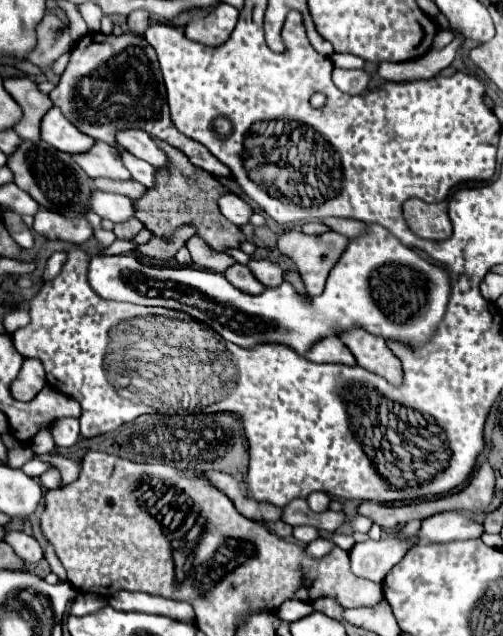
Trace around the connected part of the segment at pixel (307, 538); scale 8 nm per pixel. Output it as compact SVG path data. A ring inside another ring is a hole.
M296 526L293 528L293 536L303 542L311 542L319 537L319 530L312 526Z

